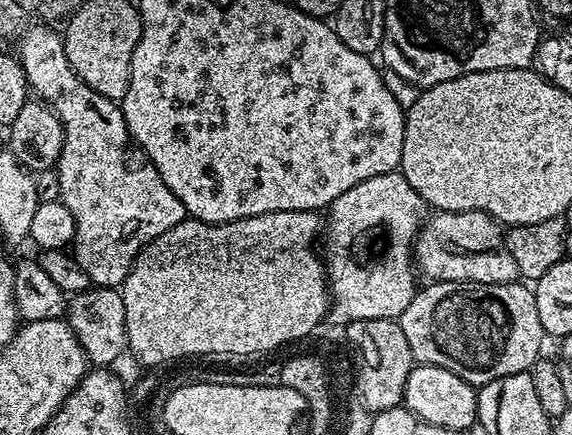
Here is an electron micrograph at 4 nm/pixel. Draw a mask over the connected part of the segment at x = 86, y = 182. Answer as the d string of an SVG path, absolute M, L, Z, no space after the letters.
M49 25L30 26L20 36L21 51L19 50L19 58L23 69L27 73L27 81L29 82L32 94L40 99L41 102L49 104L63 125L63 149L61 150L61 156L55 170L58 173L59 189L61 190L59 201L63 205L67 205L67 209L71 209L71 217L75 217L75 237L71 244L72 257L78 263L78 267L86 273L92 286L117 289L120 288L121 284L129 276L129 270L132 269L133 261L137 258L137 254L151 241L155 241L155 237L167 233L167 229L179 225L186 219L185 206L183 205L183 201L179 201L179 197L175 197L175 193L171 193L171 189L167 189L167 181L163 181L163 177L159 177L159 169L155 169L155 165L145 155L145 152L131 142L129 130L127 129L127 121L125 120L125 114L121 111L120 102L116 99L103 97L103 93L95 93L95 89L91 89L91 85L87 85L77 76L75 69L71 69L71 61L67 61L64 38L58 32L56 35L52 29L54 28Z

